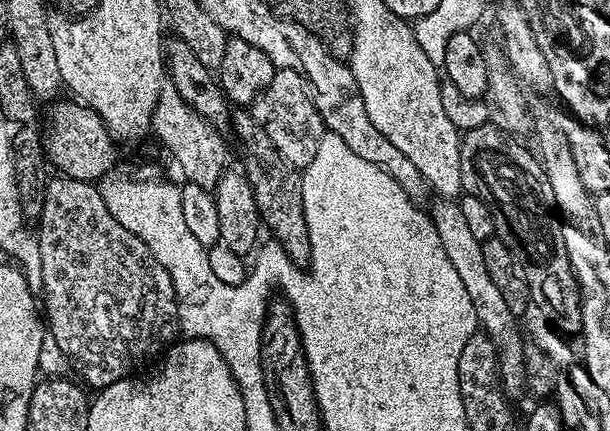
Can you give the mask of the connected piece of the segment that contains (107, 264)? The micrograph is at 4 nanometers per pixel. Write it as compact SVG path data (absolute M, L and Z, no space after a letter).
M62 174L48 179L45 206L37 227L45 324L69 360L76 365L79 363L79 372L84 380L82 383L88 389L98 390L118 380L128 379L134 373L131 371L138 360L154 352L162 353L165 346L176 339L180 331L179 300L175 296L169 270L157 262L149 246L145 246L137 234L129 234L129 230L125 230L125 226L109 214L109 206L105 206L94 183L74 180Z

